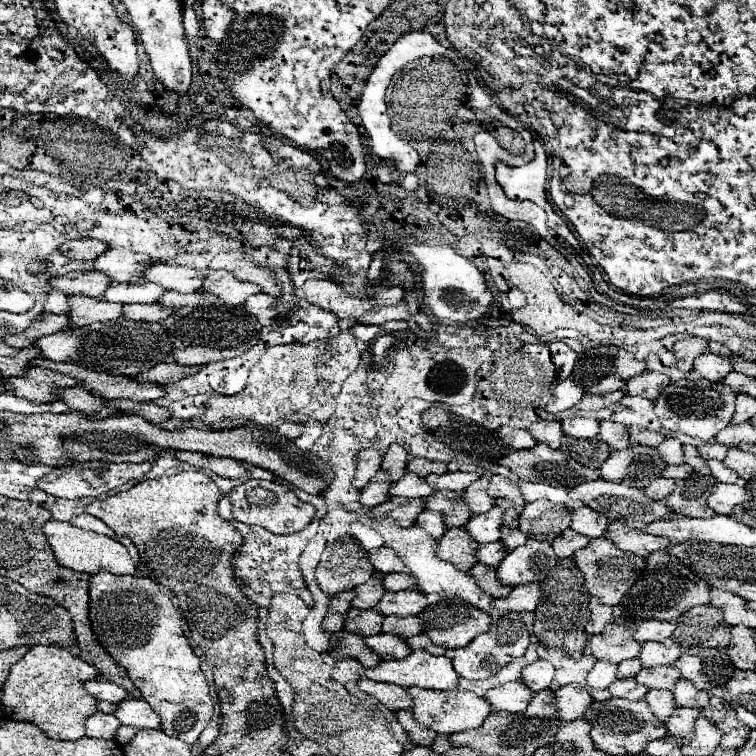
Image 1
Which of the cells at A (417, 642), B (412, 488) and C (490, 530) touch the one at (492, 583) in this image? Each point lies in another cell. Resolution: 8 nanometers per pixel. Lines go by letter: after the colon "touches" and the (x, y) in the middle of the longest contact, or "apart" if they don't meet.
A: apart
B: apart
C: apart

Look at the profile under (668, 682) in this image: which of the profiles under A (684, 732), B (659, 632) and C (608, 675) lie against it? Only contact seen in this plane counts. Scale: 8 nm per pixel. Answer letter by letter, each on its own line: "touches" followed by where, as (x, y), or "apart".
A: apart
B: apart
C: apart

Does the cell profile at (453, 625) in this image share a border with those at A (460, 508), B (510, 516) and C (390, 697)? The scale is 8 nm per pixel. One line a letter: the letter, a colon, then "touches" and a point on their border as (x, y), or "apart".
A: apart
B: apart
C: apart

